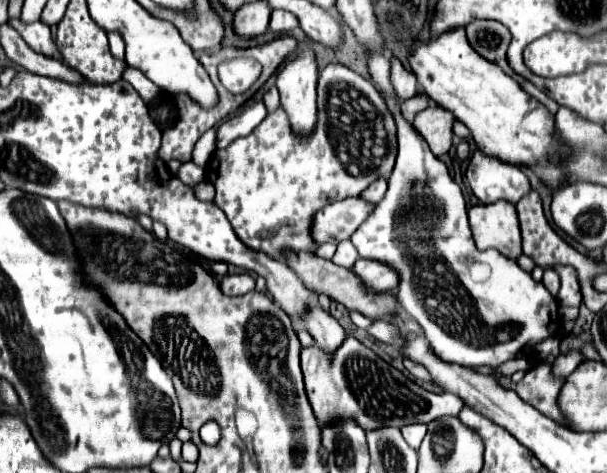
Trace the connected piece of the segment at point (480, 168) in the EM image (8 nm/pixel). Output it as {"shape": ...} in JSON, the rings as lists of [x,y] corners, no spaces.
{"shape":[[[477,147],[473,151],[473,157],[469,159],[467,181],[473,195],[481,203],[493,203],[497,199],[517,203],[531,189],[529,179],[519,165],[489,157]]]}

